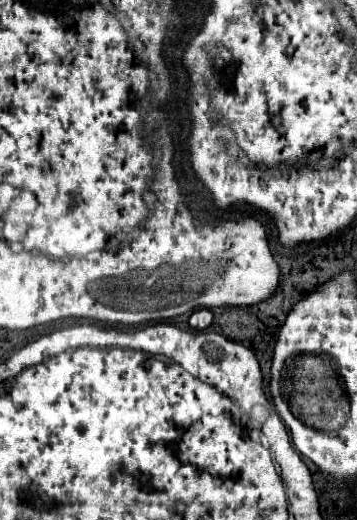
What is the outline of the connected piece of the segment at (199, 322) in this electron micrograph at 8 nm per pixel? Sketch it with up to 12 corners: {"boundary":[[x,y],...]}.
{"boundary":[[197,309],[189,317],[191,329],[207,329],[213,321],[209,309]]}

